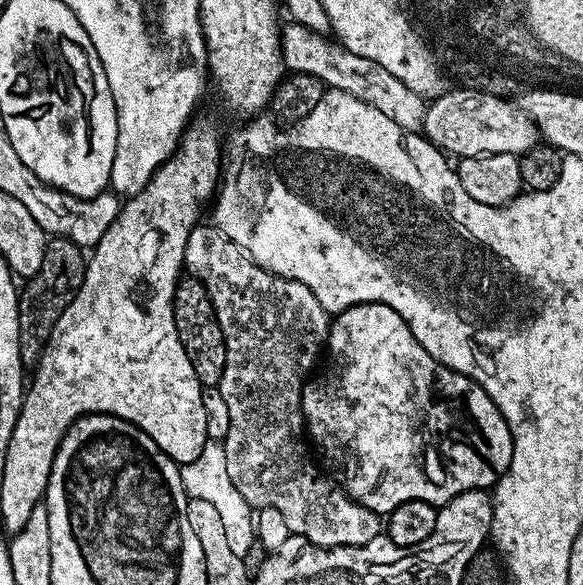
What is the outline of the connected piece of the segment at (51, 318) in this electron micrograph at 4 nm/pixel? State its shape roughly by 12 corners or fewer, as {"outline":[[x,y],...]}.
{"outline":[[47,239],[18,298],[23,361],[37,361],[84,282],[87,253]]}

